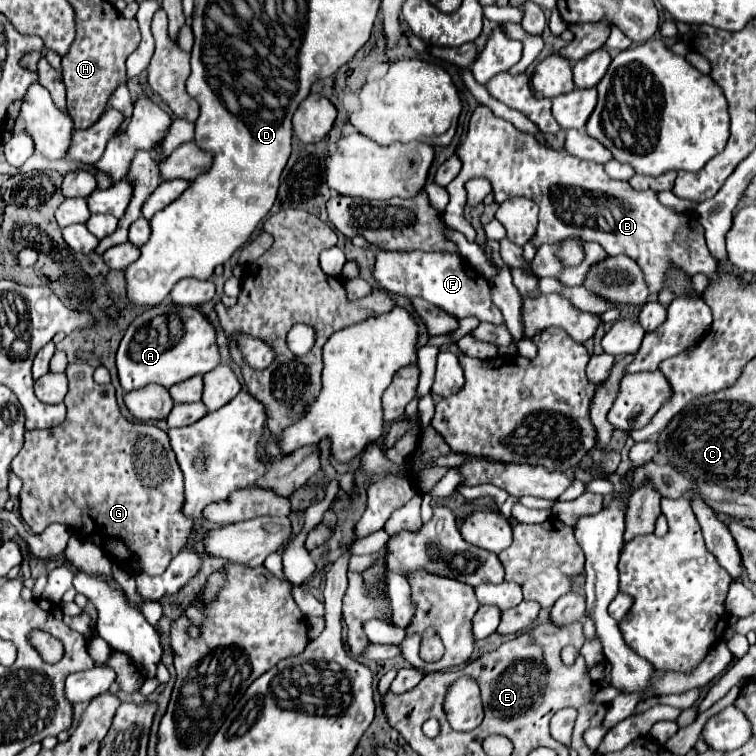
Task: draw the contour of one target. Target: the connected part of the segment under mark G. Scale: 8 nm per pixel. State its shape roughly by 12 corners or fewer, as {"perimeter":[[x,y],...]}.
{"perimeter":[[91,365],[11,463],[33,533],[63,523],[163,575],[193,523],[167,433]]}

